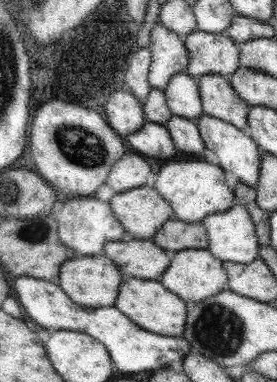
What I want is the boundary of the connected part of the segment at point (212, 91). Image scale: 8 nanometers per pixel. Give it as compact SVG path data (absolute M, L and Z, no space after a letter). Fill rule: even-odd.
M204 74L197 83L203 114L229 122L239 130L246 131L250 106L239 98L228 83L228 77Z

